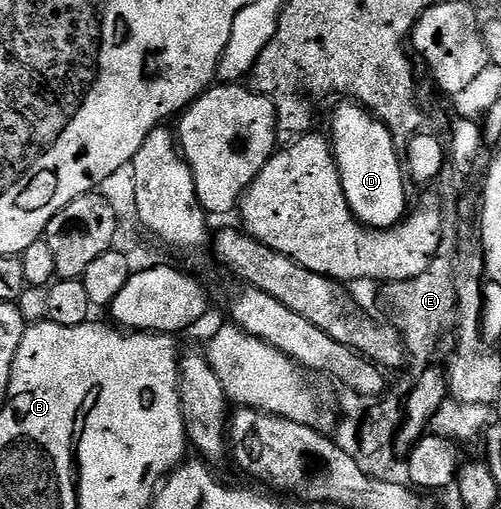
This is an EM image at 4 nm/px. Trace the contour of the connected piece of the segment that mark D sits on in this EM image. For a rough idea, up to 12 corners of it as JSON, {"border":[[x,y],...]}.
{"border":[[342,100],[330,142],[350,210],[389,230],[408,212],[391,132]]}

